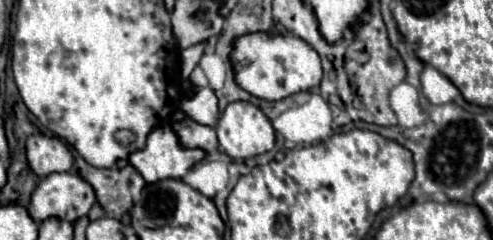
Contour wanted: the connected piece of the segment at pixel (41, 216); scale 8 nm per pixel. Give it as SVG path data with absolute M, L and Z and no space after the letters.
M61 172L49 174L37 184L27 210L35 222L43 222L47 218L75 222L83 218L93 204L93 188L89 188L79 174Z

